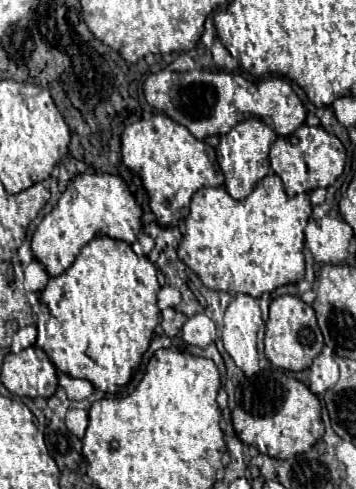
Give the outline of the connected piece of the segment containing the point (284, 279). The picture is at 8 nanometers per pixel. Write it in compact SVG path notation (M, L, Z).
M267 174L259 180L255 190L243 200L233 200L223 186L201 188L191 200L191 212L185 218L187 234L177 254L209 290L259 298L279 286L303 280L303 230L309 216L309 194L289 198L277 174Z

